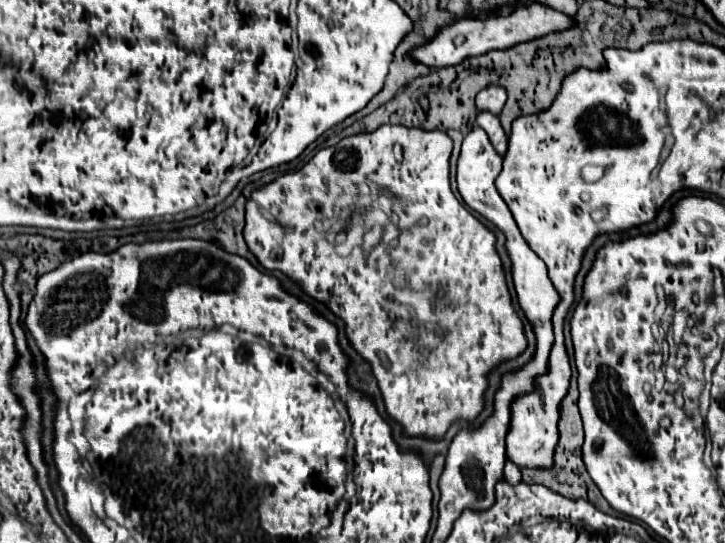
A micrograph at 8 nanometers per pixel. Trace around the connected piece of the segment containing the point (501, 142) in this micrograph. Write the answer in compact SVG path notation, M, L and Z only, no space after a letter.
M477 112L477 120L475 122L487 132L491 144L503 156L505 150L507 150L507 136L505 136L505 132L503 132L503 128L499 124L499 118L495 114L491 114L491 112Z

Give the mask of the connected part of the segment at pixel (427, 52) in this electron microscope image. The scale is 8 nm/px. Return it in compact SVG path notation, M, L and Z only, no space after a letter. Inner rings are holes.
M529 2L525 6L517 6L509 14L499 14L499 16L489 16L489 18L469 18L469 20L455 20L451 26L443 28L429 44L411 50L411 56L417 62L423 62L431 68L441 68L441 66L451 66L459 64L469 56L481 56L491 50L507 50L509 46L515 46L519 42L529 42L535 38L541 38L549 32L559 32L575 26L575 18L561 14L545 4Z

